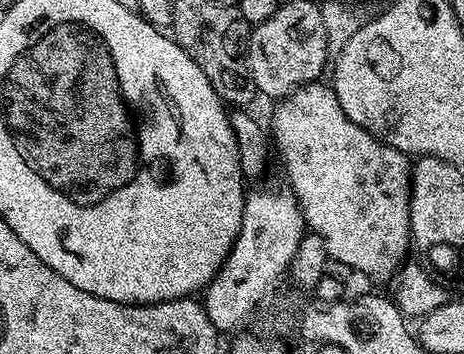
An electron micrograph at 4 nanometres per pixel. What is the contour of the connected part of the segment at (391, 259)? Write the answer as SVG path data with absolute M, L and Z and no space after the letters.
M324 82L306 84L302 88L291 92L289 96L283 96L277 101L278 109L274 112L274 132L272 128L272 144L282 155L282 166L286 170L286 176L290 179L288 184L289 191L294 193L298 204L302 207L302 216L306 220L306 227L313 235L319 236L322 244L326 248L327 257L338 264L343 264L346 268L355 268L358 272L363 272L370 280L393 281L398 275L399 268L402 267L407 259L406 251L412 248L412 237L410 234L410 173L412 171L411 157L406 153L396 150L392 146L383 144L369 133L368 130L361 128L348 114L344 114L344 106L340 106L331 85Z

